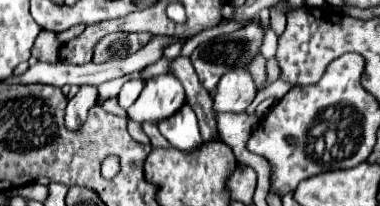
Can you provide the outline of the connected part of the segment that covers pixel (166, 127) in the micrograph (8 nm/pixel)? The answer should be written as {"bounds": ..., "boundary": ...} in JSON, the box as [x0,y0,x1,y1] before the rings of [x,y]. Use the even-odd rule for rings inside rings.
{"bounds":[156,102,202,152],"boundary":[[[188,102],[172,118],[164,118],[156,126],[160,134],[178,150],[188,152],[194,150],[198,144],[202,144],[196,114]]]}

